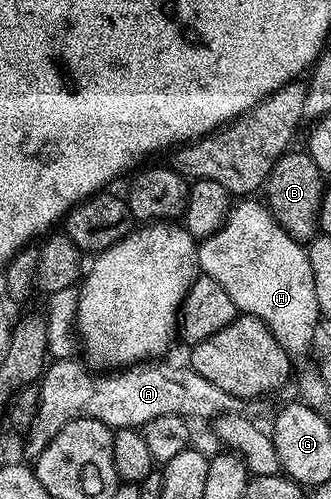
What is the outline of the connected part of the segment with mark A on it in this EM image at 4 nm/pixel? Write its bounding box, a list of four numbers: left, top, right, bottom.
[23,357,245,461]

